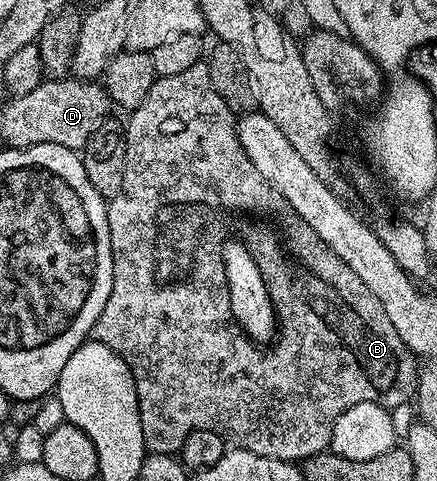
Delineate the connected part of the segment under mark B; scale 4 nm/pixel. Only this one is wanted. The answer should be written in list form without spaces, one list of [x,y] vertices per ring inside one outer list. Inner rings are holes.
[[[200,62],[189,66],[189,70],[181,70],[181,74],[158,77],[149,90],[149,94],[145,96],[145,102],[141,102],[141,106],[134,108],[128,116],[131,117],[127,120],[127,128],[125,127],[127,142],[125,178],[121,190],[107,205],[109,242],[113,250],[113,290],[109,290],[109,302],[105,302],[105,310],[101,310],[97,322],[91,327],[91,336],[94,343],[109,346],[109,350],[117,353],[127,363],[133,374],[137,386],[139,413],[141,414],[141,434],[145,438],[148,453],[170,456],[182,449],[185,438],[189,438],[189,434],[193,430],[213,430],[213,434],[217,434],[228,445],[244,448],[253,454],[261,454],[270,460],[306,462],[312,456],[328,451],[333,426],[337,422],[337,418],[341,414],[345,414],[345,410],[349,410],[349,406],[357,406],[357,402],[373,402],[385,409],[392,410],[401,406],[402,403],[412,403],[419,387],[421,375],[421,368],[415,365],[417,357],[410,348],[405,346],[401,334],[397,334],[397,329],[393,327],[393,322],[389,322],[389,314],[385,314],[385,306],[381,306],[381,302],[372,294],[369,286],[365,286],[365,282],[361,282],[361,278],[357,278],[357,274],[353,274],[353,270],[349,270],[349,266],[343,268],[343,304],[339,304],[339,296],[335,296],[335,292],[331,292],[331,288],[323,288],[323,284],[319,284],[319,280],[295,280],[295,276],[287,276],[287,284],[283,284],[283,280],[279,280],[279,276],[275,276],[275,272],[267,272],[263,278],[267,281],[267,289],[272,302],[275,304],[275,315],[281,325],[281,335],[274,341],[273,347],[275,349],[272,352],[263,352],[267,350],[264,350],[243,333],[243,329],[239,327],[239,323],[235,321],[235,316],[231,312],[227,279],[223,269],[223,250],[221,239],[219,240],[219,231],[224,225],[221,218],[213,218],[211,212],[199,210],[201,214],[197,212],[197,216],[201,216],[201,218],[191,218],[191,220],[195,220],[195,232],[201,232],[201,236],[171,236],[169,232],[173,232],[173,230],[169,230],[169,218],[155,218],[155,212],[157,212],[157,206],[161,200],[161,194],[159,194],[161,188],[163,188],[163,192],[167,192],[175,200],[185,200],[185,196],[189,196],[189,200],[193,200],[193,196],[201,196],[199,178],[203,172],[203,198],[209,196],[209,192],[216,192],[216,188],[207,185],[207,156],[211,156],[211,153],[215,153],[219,148],[234,149],[237,144],[236,113],[232,112],[231,107],[224,102],[221,94],[217,94],[217,90],[213,90],[213,82],[209,78],[206,63]],[[191,174],[197,174],[195,176],[197,182],[189,182],[187,194],[185,194],[185,176],[187,176],[187,180],[195,180],[195,178],[191,178]]]

